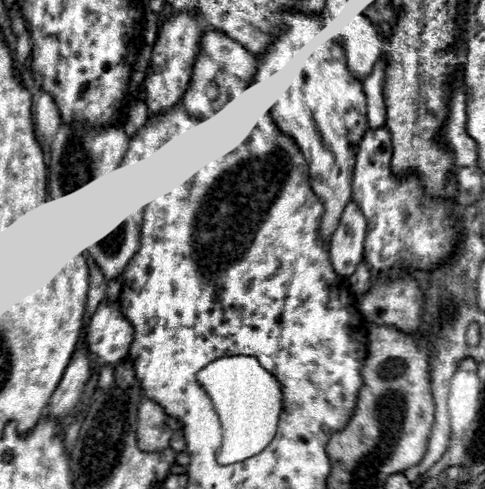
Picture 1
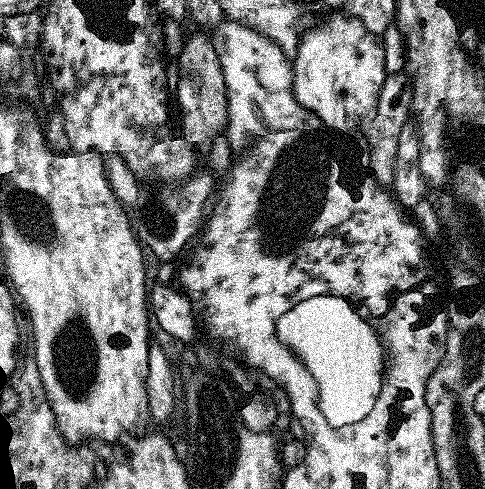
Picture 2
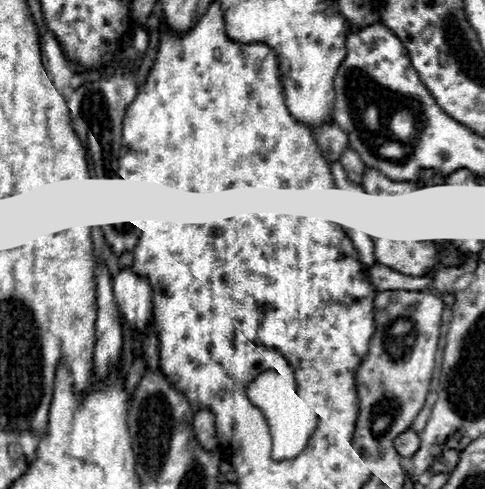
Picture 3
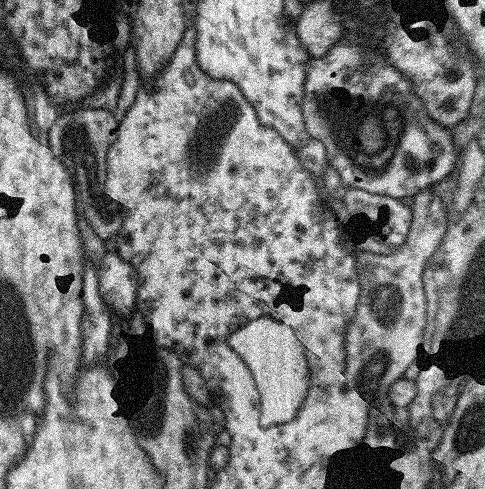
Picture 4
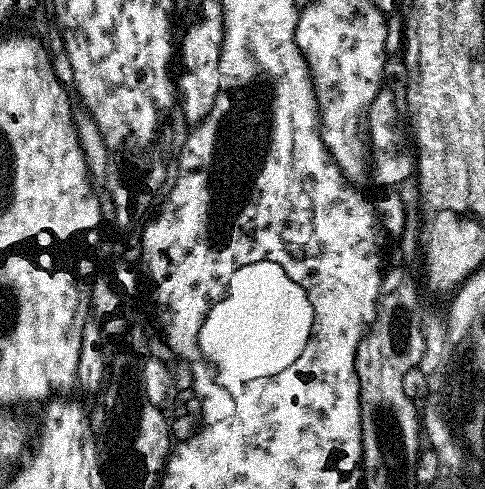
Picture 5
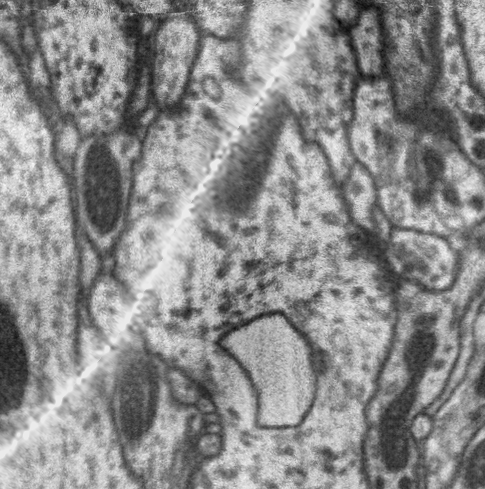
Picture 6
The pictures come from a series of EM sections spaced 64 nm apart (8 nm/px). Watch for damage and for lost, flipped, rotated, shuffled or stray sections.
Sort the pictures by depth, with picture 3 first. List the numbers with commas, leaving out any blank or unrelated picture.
3, 4, 6, 1, 2, 5

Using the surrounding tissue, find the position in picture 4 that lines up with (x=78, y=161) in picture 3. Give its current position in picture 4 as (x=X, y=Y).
(x=67, y=182)

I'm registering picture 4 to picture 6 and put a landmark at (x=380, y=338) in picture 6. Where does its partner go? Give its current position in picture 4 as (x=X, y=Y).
(x=346, y=303)

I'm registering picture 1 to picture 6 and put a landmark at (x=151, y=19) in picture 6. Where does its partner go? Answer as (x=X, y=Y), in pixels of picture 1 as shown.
(x=156, y=2)

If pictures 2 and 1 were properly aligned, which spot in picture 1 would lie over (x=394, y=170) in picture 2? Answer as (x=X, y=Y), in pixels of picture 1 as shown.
(x=336, y=238)

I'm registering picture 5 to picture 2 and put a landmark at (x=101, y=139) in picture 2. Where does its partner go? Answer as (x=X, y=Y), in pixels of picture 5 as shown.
(x=104, y=72)

